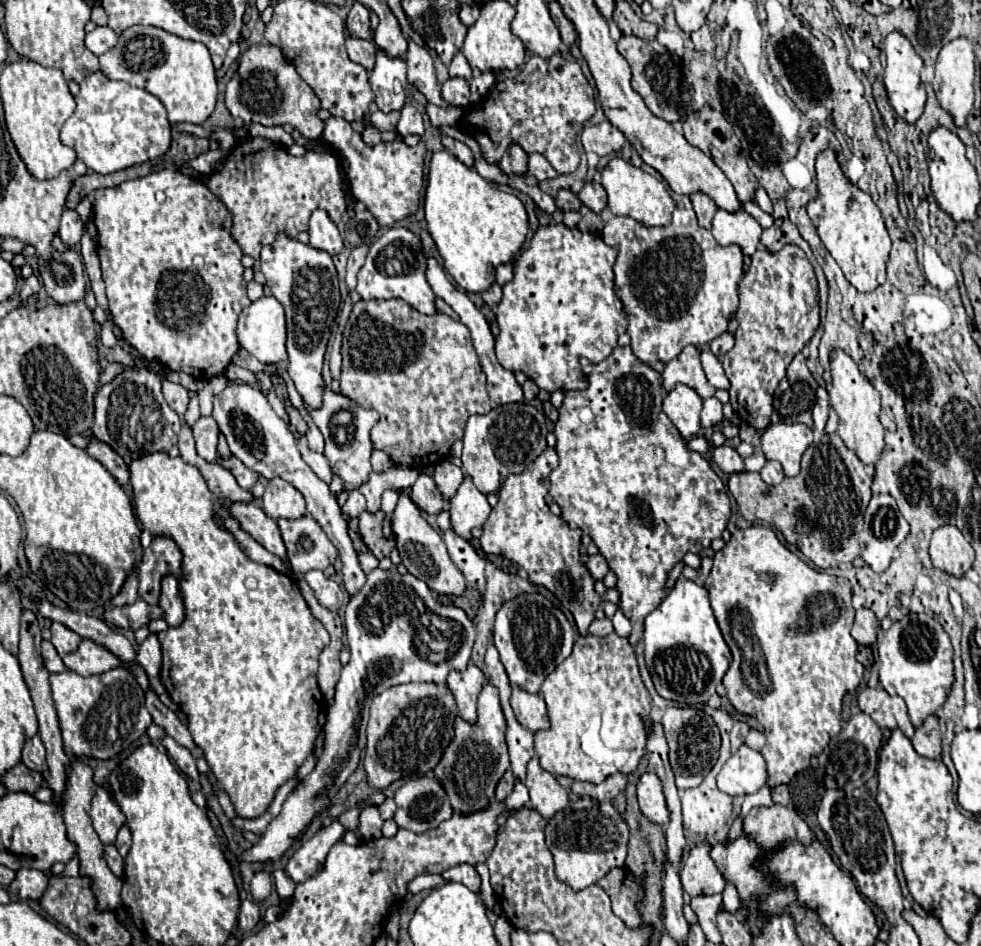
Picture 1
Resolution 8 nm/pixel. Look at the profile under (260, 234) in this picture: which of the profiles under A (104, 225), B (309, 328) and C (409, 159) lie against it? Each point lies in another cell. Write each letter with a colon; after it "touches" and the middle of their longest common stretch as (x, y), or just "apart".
A: touches (230, 218)
B: touches (273, 242)
C: touches (337, 155)

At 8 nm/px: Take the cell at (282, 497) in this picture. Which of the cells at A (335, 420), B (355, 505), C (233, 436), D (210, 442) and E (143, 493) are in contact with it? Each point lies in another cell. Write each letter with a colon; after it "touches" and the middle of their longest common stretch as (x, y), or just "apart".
A: apart
B: apart
C: touches (292, 486)
D: apart
E: apart

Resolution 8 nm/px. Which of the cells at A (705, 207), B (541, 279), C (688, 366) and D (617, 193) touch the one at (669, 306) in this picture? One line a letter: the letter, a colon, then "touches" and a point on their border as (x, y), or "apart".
A: touches (697, 219)
B: touches (614, 279)
C: touches (681, 352)
D: touches (643, 222)

